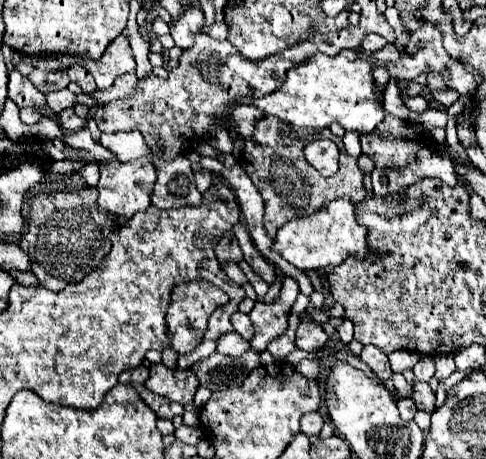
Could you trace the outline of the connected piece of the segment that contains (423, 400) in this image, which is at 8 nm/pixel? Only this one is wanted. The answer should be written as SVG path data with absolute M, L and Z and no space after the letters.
M416 384L416 392L414 392L412 400L416 402L416 408L418 408L418 410L424 410L424 412L428 412L428 414L432 414L432 410L436 408L436 406L434 406L436 394L434 394L434 390L432 390L428 384Z

